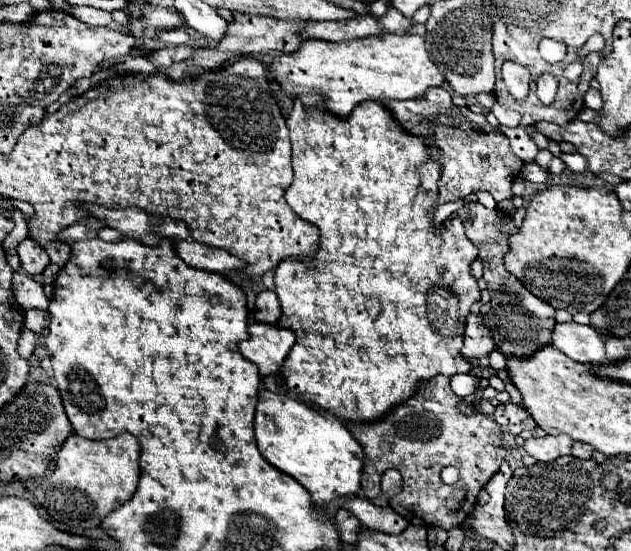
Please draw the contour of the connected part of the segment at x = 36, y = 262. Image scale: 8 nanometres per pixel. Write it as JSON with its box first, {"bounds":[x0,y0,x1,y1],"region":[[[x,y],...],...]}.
{"bounds":[18,237,50,275],"region":[[[30,237],[18,245],[18,257],[20,257],[22,269],[30,275],[40,275],[50,261],[48,253]]]}

